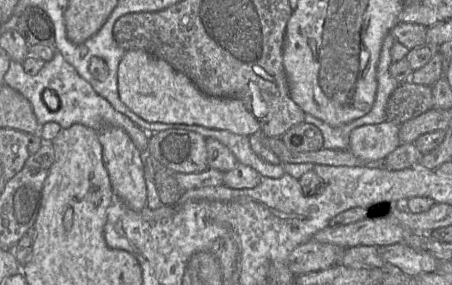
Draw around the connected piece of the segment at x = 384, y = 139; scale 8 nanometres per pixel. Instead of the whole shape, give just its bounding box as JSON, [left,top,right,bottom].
[348,121,401,164]

